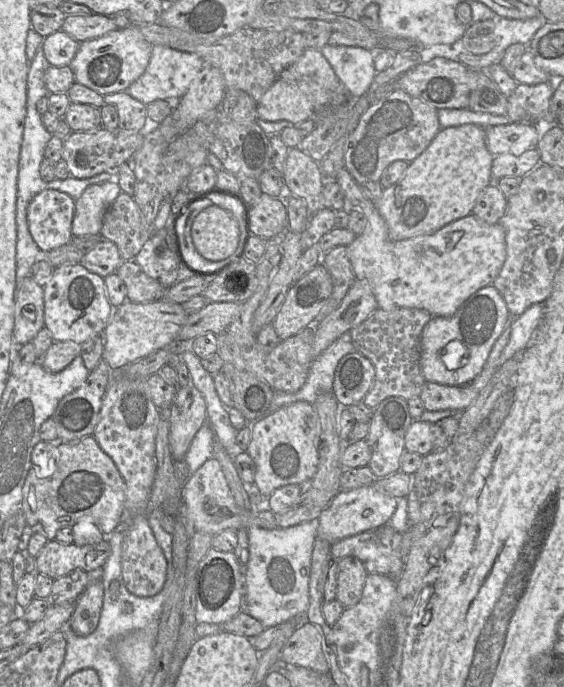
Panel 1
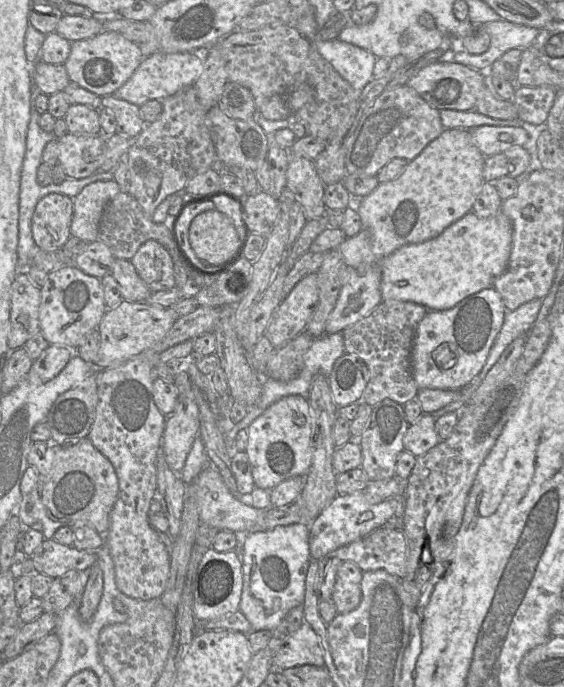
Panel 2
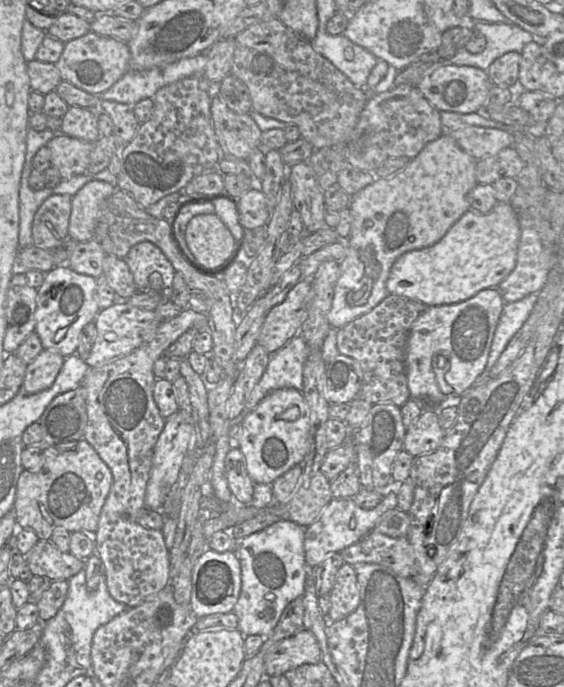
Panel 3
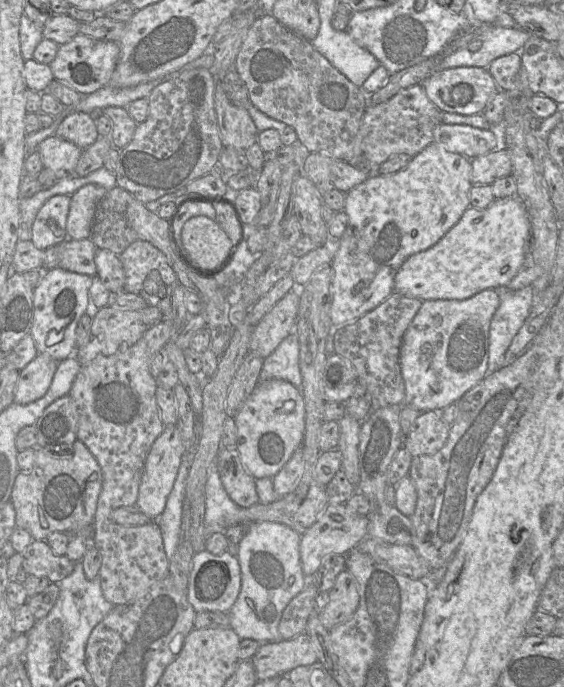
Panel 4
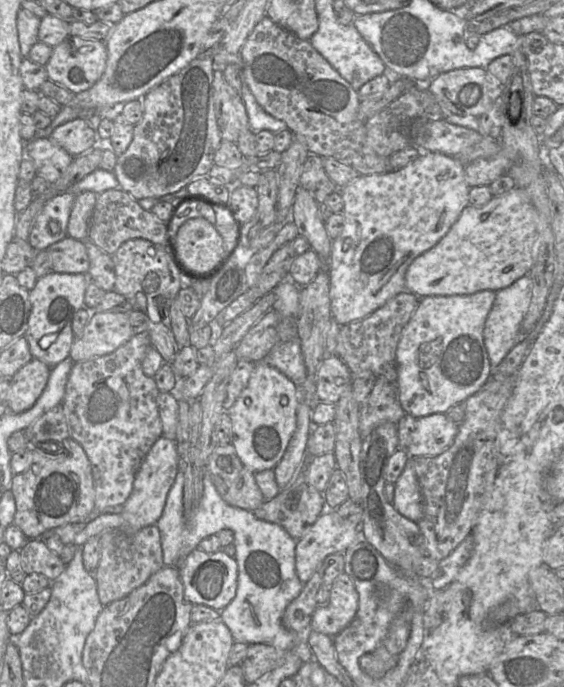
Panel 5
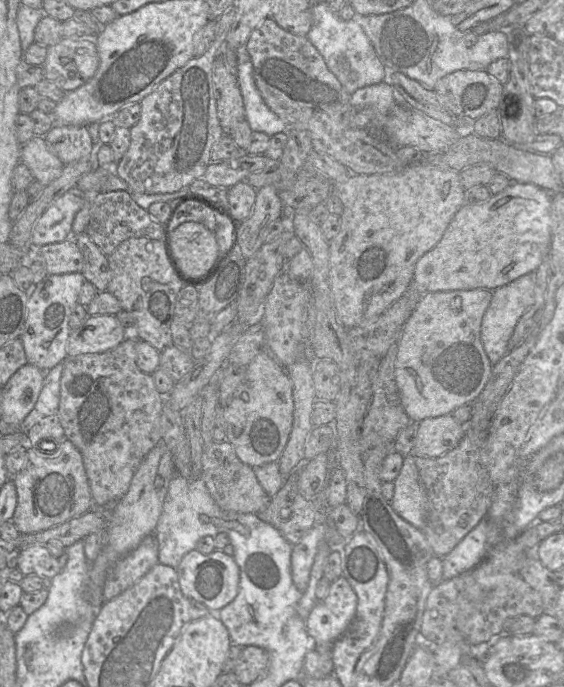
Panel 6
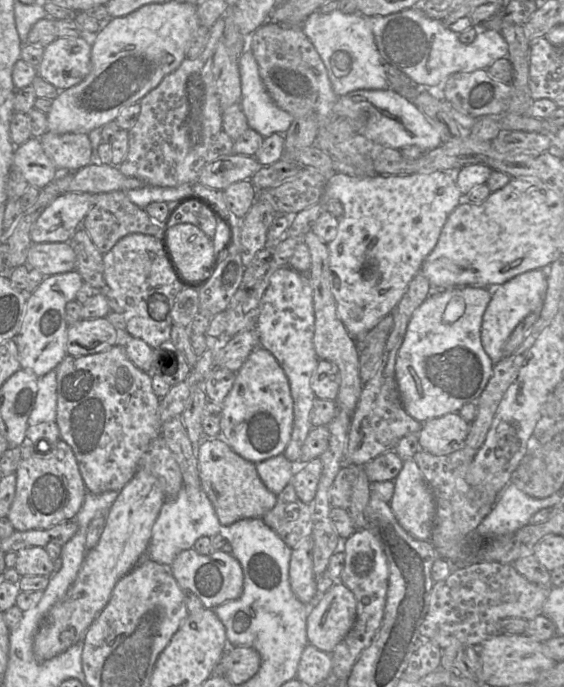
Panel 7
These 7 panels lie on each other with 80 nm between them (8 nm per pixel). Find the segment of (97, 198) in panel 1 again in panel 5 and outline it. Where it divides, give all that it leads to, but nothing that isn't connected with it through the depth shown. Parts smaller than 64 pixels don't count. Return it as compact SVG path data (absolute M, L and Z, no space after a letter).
M84 191L76 195L68 221L68 235L77 240L89 237L89 225L98 194Z

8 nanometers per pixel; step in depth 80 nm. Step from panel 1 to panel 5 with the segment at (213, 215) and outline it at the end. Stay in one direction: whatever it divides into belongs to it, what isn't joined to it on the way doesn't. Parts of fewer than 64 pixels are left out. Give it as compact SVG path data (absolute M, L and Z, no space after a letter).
M205 218L187 220L173 236L173 246L181 265L194 274L208 271L224 253L221 235Z

